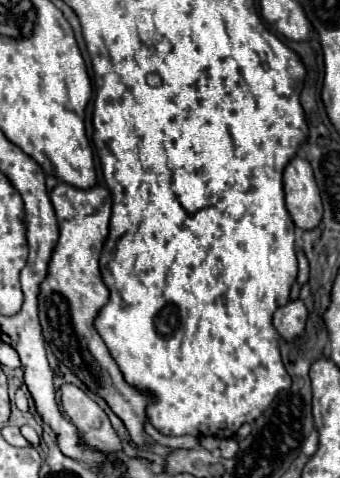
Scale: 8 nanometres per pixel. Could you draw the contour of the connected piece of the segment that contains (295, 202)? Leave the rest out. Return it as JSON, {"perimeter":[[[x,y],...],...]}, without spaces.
{"perimeter":[[[295,156],[287,164],[283,180],[285,180],[285,204],[291,220],[301,230],[315,230],[321,224],[323,206],[309,162],[301,156]]]}

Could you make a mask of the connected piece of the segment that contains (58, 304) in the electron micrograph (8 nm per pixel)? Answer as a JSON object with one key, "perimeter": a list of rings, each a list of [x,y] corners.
{"perimeter":[[[57,184],[51,192],[51,202],[57,214],[57,222],[59,222],[59,244],[55,246],[55,252],[51,256],[51,264],[49,264],[49,274],[41,284],[41,292],[39,292],[39,320],[41,320],[41,328],[43,328],[43,336],[47,346],[53,350],[55,358],[65,364],[69,370],[73,370],[73,374],[97,396],[101,396],[107,406],[123,420],[125,428],[131,434],[131,440],[137,446],[143,446],[147,442],[153,442],[147,432],[145,432],[145,424],[149,422],[145,416],[145,408],[149,406],[149,394],[141,392],[139,388],[133,388],[131,384],[125,384],[125,378],[121,376],[121,370],[117,368],[117,362],[113,360],[111,352],[107,350],[105,342],[101,340],[101,336],[97,334],[93,322],[97,318],[97,312],[107,304],[109,300],[109,290],[101,280],[101,272],[99,272],[99,256],[101,256],[101,248],[103,242],[107,238],[109,232],[109,216],[111,216],[111,194],[107,188],[95,186],[89,190],[79,190],[71,184]]]}

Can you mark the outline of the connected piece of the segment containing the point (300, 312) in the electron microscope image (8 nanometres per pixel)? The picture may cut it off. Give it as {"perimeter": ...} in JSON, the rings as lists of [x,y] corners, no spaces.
{"perimeter":[[[293,300],[273,314],[273,326],[283,342],[289,342],[305,332],[305,320],[307,320],[307,308],[301,300]]]}

